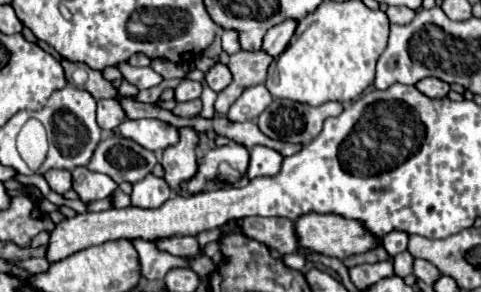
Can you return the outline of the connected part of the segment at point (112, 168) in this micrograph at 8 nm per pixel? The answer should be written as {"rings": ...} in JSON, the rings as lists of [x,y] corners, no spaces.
{"rings":[[[106,135],[106,139],[98,143],[88,169],[110,175],[120,185],[122,181],[136,183],[144,179],[156,161],[158,159],[152,151],[140,147],[132,139]]]}

